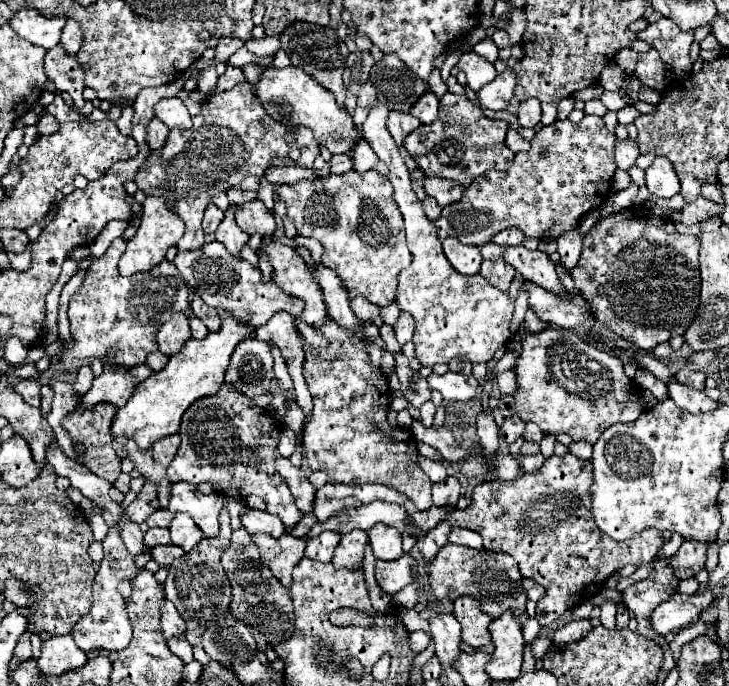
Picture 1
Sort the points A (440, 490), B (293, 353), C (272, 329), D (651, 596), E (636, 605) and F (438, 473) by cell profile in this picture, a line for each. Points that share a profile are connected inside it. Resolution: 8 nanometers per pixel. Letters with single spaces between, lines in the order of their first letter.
A
B C
D E
F

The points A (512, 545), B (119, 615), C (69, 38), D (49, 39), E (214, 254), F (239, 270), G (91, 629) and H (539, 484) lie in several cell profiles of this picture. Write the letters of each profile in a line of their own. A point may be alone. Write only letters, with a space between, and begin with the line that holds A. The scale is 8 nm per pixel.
A H
B G
C
D
E F

